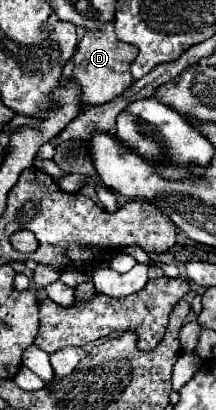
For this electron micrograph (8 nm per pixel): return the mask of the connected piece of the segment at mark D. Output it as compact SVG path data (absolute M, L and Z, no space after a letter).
M106 27L106 31L88 31L82 41L76 47L76 53L72 57L74 61L74 71L72 71L72 79L78 83L78 87L82 89L80 93L80 101L86 107L94 107L94 105L102 105L112 101L114 97L122 95L130 85L132 85L132 77L128 71L128 65L132 63L132 59L136 57L138 49L130 43L120 41L114 35L114 27Z

